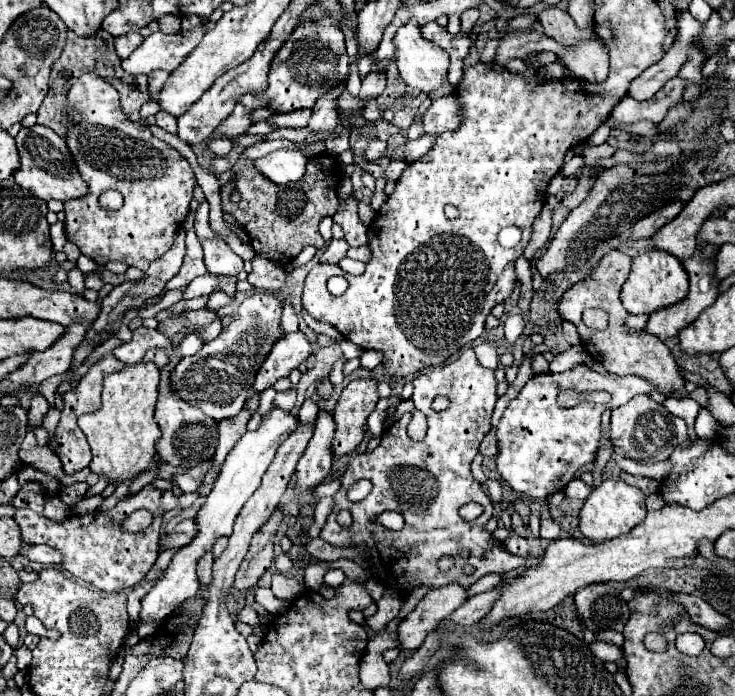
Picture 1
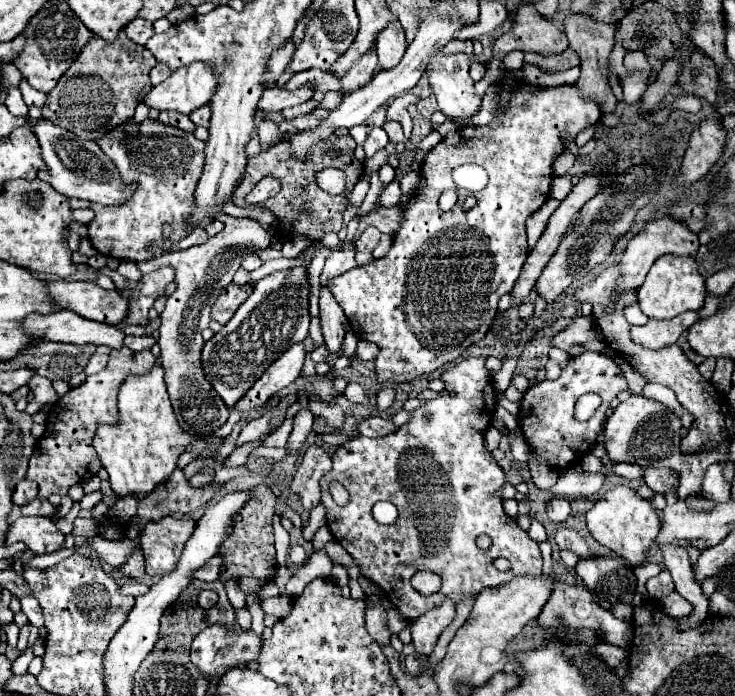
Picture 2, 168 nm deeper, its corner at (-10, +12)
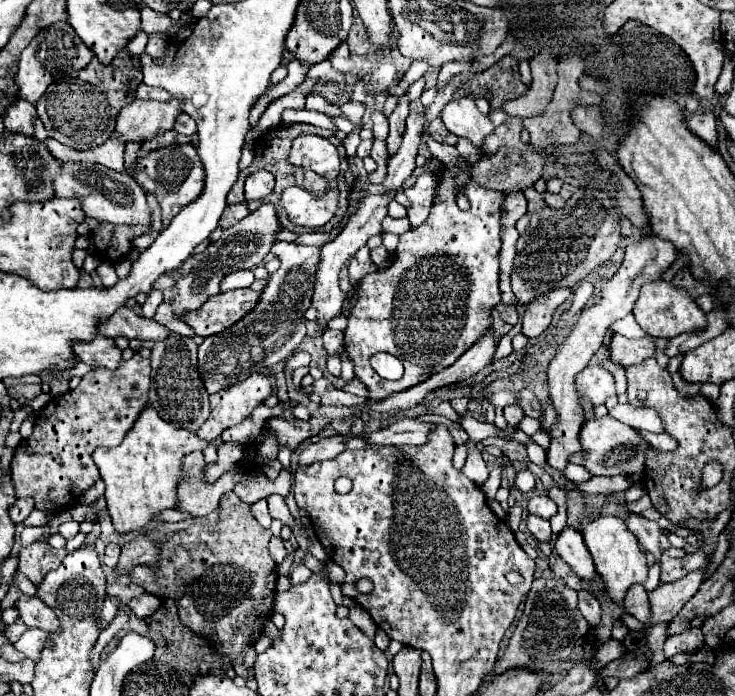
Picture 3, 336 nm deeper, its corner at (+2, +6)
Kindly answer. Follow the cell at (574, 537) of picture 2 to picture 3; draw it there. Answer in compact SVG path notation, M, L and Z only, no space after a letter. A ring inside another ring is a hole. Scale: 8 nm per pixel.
M530 514L530 516L528 516L528 530L536 536L538 542L550 542L552 530L550 530L550 522L548 522L548 520Z

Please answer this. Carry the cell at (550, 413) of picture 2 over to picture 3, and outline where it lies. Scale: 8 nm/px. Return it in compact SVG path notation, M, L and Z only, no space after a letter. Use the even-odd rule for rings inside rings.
M592 364L576 374L574 386L576 386L578 394L582 394L590 400L592 408L604 404L610 396L616 396L612 374L608 374L600 366L592 366Z

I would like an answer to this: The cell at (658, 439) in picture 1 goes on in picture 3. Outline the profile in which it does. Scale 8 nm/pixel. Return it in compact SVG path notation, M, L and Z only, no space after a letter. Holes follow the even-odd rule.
M610 414L604 418L588 420L580 430L580 444L584 446L586 452L582 454L580 460L578 456L570 456L570 462L582 464L594 476L618 476L618 474L642 472L646 464L646 454L650 450L650 444L636 428L618 422Z

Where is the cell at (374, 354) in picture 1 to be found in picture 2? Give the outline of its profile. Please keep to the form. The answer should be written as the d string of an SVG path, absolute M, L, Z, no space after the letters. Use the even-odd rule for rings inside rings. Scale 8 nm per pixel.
M358 340L358 346L356 346L356 358L360 360L374 360L378 356L378 346L372 344L372 342L364 342L364 340Z

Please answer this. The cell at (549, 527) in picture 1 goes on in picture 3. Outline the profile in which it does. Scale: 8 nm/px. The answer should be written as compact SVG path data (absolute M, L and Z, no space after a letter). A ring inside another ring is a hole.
M532 496L528 500L528 512L530 514L538 514L544 520L550 520L556 514L556 504L548 496Z

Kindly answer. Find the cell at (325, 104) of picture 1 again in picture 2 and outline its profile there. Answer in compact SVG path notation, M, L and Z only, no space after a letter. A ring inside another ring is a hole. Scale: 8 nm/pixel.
M374 48L362 56L362 60L340 80L340 84L344 86L344 92L340 92L342 96L348 96L350 92L362 88L364 84L368 84L368 80L372 80L374 72L376 72L376 64L378 64L378 58L376 58L376 52Z

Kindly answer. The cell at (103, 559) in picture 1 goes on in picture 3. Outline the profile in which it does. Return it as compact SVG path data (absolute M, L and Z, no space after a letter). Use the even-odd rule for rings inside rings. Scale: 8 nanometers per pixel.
M192 452L182 462L182 478L178 482L178 502L176 510L182 510L190 516L206 516L218 508L220 496L230 492L234 484L240 480L242 472L236 468L232 472L222 474L216 482L208 482L206 476L206 460L202 452Z

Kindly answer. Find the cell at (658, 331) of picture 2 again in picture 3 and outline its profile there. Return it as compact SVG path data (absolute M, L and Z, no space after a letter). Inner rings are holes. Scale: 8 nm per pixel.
M614 334L612 342L608 346L608 358L620 366L640 364L646 358L652 358L654 352L656 352L656 342L648 334L644 338L638 338L638 340Z

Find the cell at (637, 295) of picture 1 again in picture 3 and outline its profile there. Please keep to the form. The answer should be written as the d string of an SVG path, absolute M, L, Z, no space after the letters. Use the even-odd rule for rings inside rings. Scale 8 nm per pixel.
M664 278L650 280L642 286L632 314L640 324L640 328L654 338L674 338L682 332L702 330L706 322L706 314L696 306L690 294L684 288L678 288L674 280L664 280Z

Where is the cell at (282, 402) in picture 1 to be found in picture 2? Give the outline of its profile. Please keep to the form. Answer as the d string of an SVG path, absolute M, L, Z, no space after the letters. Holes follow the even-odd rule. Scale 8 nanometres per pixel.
M272 408L272 410L270 410L268 414L264 414L262 418L256 418L256 420L252 420L250 424L246 424L246 426L242 428L238 440L236 440L236 446L242 446L242 444L246 444L246 442L252 442L252 440L258 440L260 436L264 436L266 430L268 430L268 422L270 422L274 410L276 410L276 408Z

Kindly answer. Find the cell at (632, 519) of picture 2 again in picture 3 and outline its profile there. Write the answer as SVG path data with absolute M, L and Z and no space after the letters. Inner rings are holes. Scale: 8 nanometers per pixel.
M600 514L594 520L588 522L588 526L582 530L586 548L590 550L596 570L602 576L604 584L606 584L606 592L612 600L622 602L626 596L626 590L632 584L642 584L648 576L648 566L646 566L646 556L644 552L640 552L638 540L636 536L628 530L626 520L614 514Z

